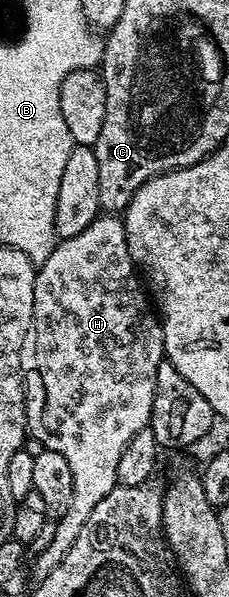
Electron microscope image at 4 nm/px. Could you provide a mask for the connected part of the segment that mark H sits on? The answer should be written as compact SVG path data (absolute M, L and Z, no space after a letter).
M99 216L79 235L61 239L34 275L32 350L34 346L34 366L42 381L42 422L50 433L49 445L68 460L68 469L72 471L72 500L68 503L68 512L57 519L52 544L32 562L33 577L35 574L38 580L50 575L52 568L68 556L68 548L76 544L76 536L80 536L80 528L88 524L88 516L92 516L96 504L118 485L120 456L124 456L128 440L150 424L156 372L164 361L162 323L137 277L128 252L126 224L118 216Z

